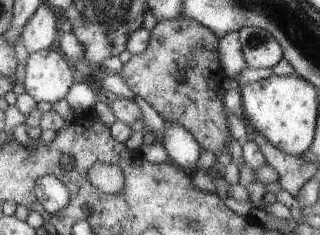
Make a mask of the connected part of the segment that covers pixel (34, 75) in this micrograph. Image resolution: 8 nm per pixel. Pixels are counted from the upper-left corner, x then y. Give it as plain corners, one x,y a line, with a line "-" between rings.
53,48
31,53
25,63
25,93
38,103
65,99
73,86
73,74
67,65
67,58

